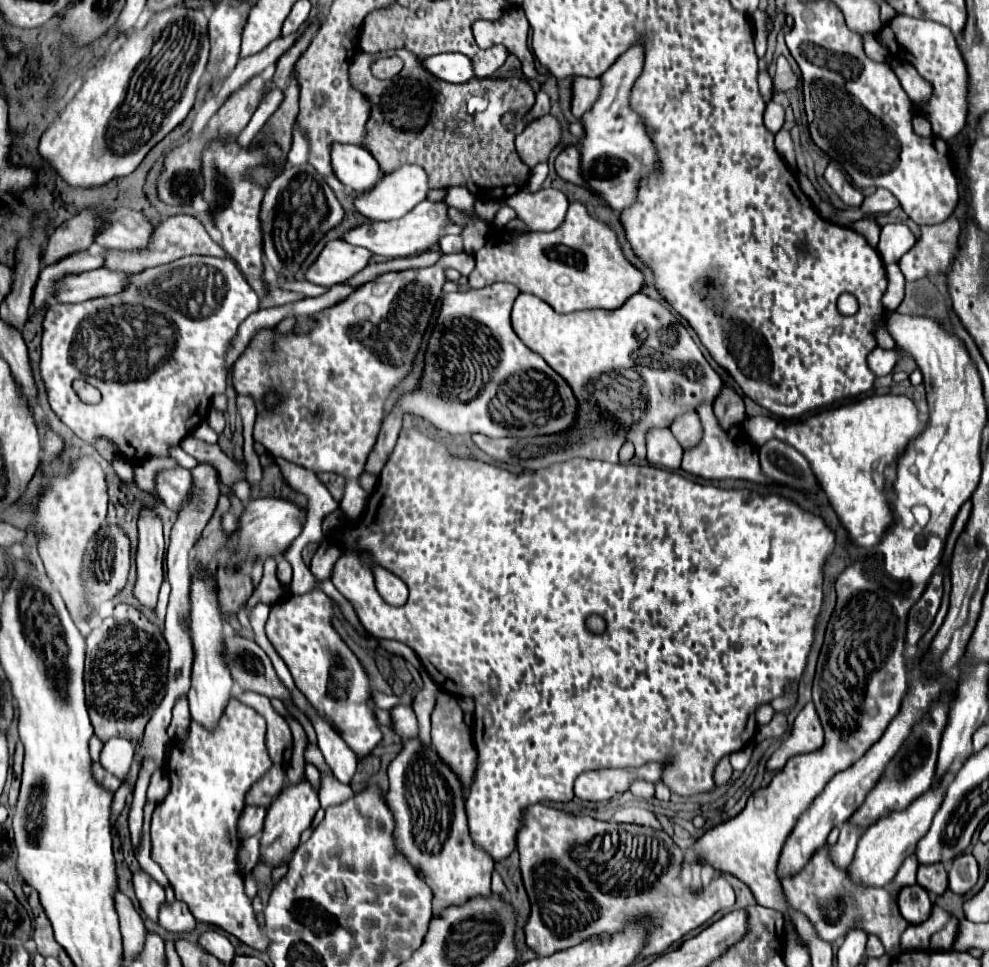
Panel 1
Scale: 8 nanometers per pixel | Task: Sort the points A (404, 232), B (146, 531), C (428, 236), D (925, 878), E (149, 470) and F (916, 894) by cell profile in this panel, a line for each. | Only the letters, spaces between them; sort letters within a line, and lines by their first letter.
A C
B
D
E
F

